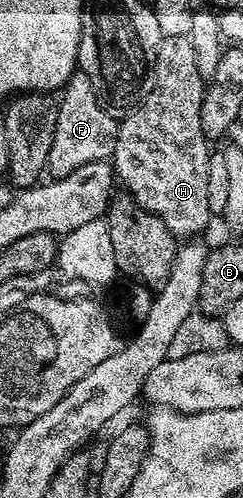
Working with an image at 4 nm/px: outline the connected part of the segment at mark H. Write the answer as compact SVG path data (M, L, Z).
M188 35L164 36L155 57L153 87L145 98L117 124L117 140L111 156L116 178L126 187L137 206L150 211L178 240L189 241L211 222L207 205L207 161L211 154L210 140L206 139L201 124L201 106L207 83L195 62L195 45Z

